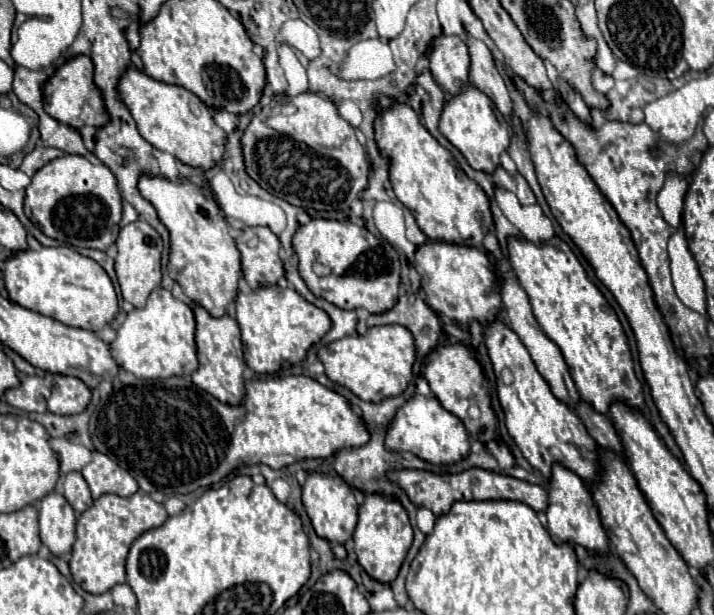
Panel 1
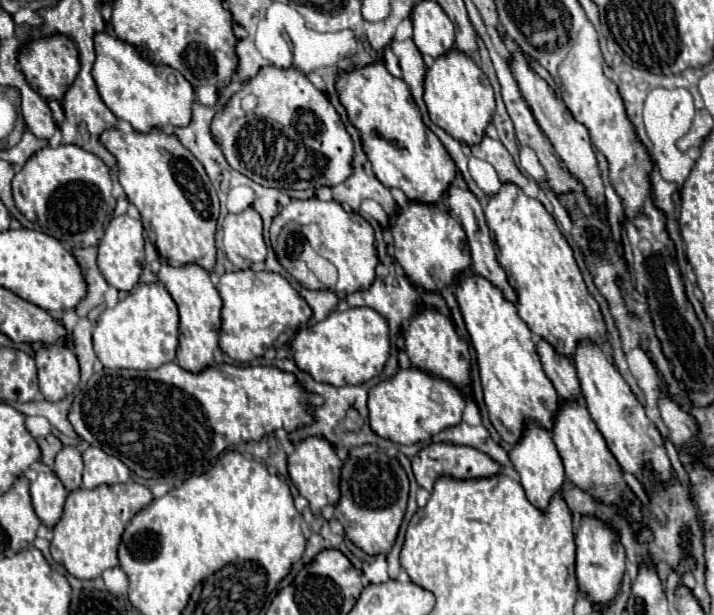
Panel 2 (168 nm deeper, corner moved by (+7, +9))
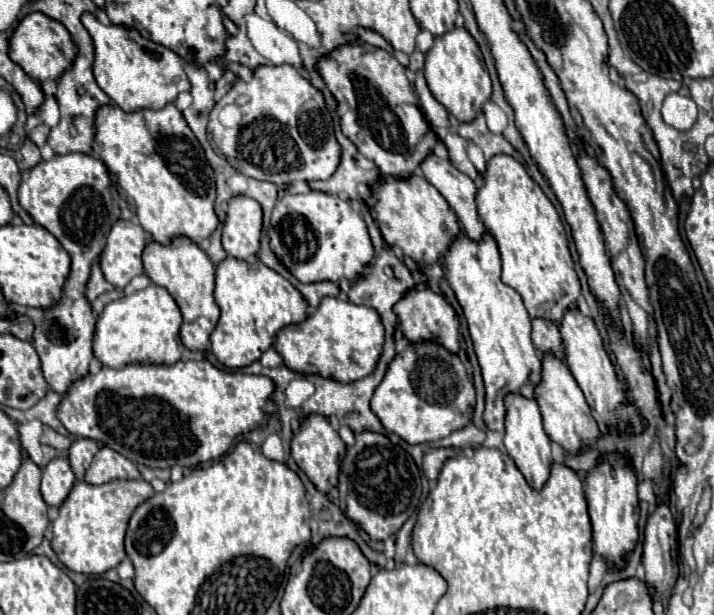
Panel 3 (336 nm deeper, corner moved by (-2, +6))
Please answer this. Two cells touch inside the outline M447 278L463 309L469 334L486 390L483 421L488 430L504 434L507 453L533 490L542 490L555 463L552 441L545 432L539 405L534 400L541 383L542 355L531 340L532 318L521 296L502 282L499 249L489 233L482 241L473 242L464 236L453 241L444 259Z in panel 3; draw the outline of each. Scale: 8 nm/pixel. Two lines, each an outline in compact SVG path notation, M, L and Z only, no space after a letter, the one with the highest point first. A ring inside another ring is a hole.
M489 233L483 235L480 242L473 242L466 236L453 241L443 262L446 265L446 270L444 270L447 278L446 286L453 288L453 291L450 292L456 296L459 305L463 309L463 314L465 314L469 326L470 338L473 340L474 352L481 367L486 390L483 421L485 421L488 430L504 433L507 414L507 407L505 407L504 402L506 396L513 394L534 399L536 398L537 386L541 383L542 355L535 349L531 340L532 318L527 313L523 300L521 300L517 291L502 282L502 263L499 249Z
M509 394L506 396L505 407L507 414L504 423L504 446L507 453L516 464L517 469L524 476L527 485L533 490L542 490L551 473L551 466L555 463L552 455L552 441L545 432L539 405L534 399Z

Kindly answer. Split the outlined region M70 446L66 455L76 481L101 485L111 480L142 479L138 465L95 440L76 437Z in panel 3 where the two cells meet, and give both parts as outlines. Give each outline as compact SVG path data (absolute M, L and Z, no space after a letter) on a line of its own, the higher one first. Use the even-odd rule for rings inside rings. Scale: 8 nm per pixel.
M76 437L70 446L66 455L71 471L75 475L76 481L84 481L89 465L91 465L93 457L100 450L101 445L89 438Z
M102 445L93 457L91 465L85 474L85 482L94 485L107 484L111 480L142 479L138 465L123 455Z

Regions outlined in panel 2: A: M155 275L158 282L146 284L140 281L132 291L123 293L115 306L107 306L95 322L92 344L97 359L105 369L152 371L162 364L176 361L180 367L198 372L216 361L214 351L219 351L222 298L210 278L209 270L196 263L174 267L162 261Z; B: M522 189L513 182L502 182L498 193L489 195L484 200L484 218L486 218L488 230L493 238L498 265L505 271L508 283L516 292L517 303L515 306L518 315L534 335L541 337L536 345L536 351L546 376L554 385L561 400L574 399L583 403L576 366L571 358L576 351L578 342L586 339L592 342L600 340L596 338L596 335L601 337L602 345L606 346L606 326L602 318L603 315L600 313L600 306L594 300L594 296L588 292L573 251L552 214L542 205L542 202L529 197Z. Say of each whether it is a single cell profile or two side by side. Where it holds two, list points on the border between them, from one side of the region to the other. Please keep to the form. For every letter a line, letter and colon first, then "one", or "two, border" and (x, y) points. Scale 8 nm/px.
A: two, border (158, 283), (165, 288), (177, 307), (176, 360)
B: two, border (541, 339), (545, 338), (555, 350), (570, 358)

